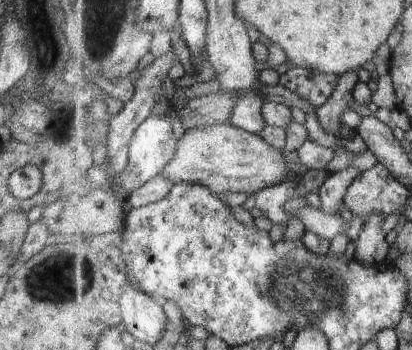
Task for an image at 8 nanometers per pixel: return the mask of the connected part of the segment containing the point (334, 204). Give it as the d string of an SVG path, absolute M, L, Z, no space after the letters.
M357 166L339 171L328 177L319 190L324 204L324 211L328 213L338 214L343 202L346 200L347 192L351 188L351 184L363 174L363 169Z

